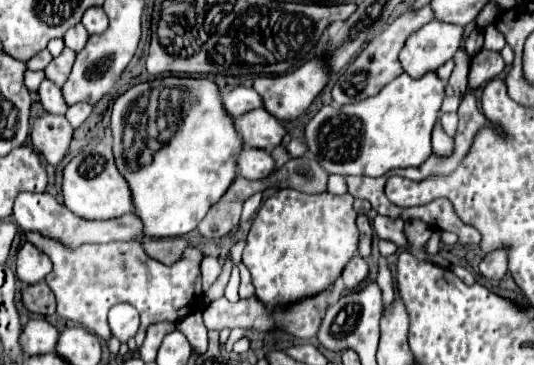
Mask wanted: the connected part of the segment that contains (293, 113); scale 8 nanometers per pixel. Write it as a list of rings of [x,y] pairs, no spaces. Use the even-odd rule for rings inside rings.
[[[312,58],[310,62],[306,62],[304,66],[300,66],[292,74],[258,76],[258,78],[254,78],[254,88],[264,98],[264,108],[272,116],[280,118],[282,122],[288,122],[288,120],[298,118],[312,104],[312,100],[324,88],[326,82],[328,82],[328,70],[324,70],[324,60],[322,58]]]

